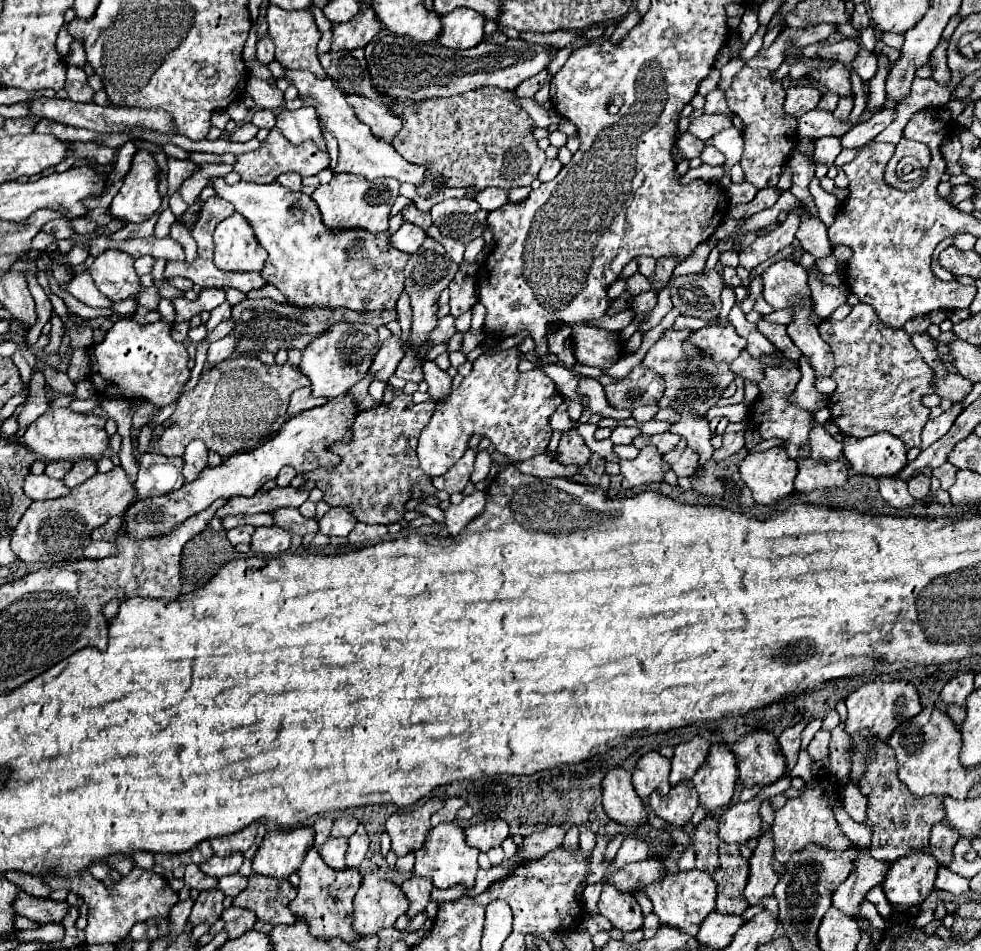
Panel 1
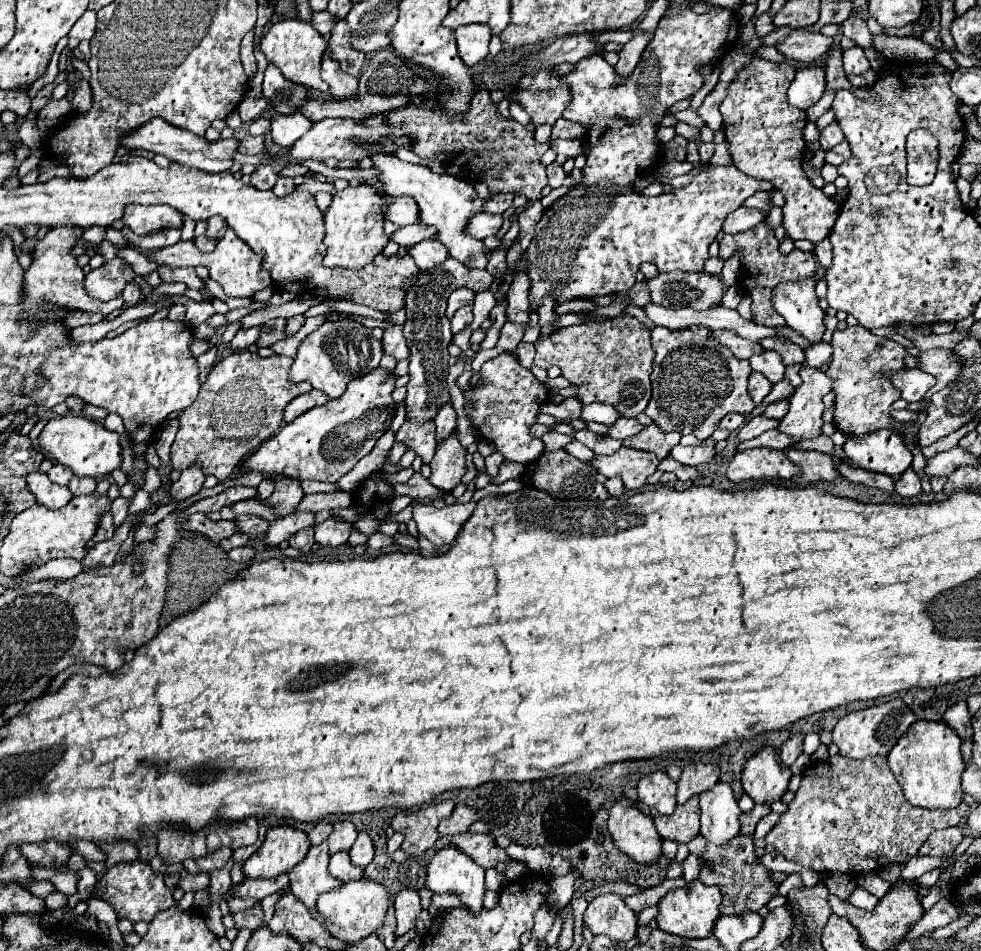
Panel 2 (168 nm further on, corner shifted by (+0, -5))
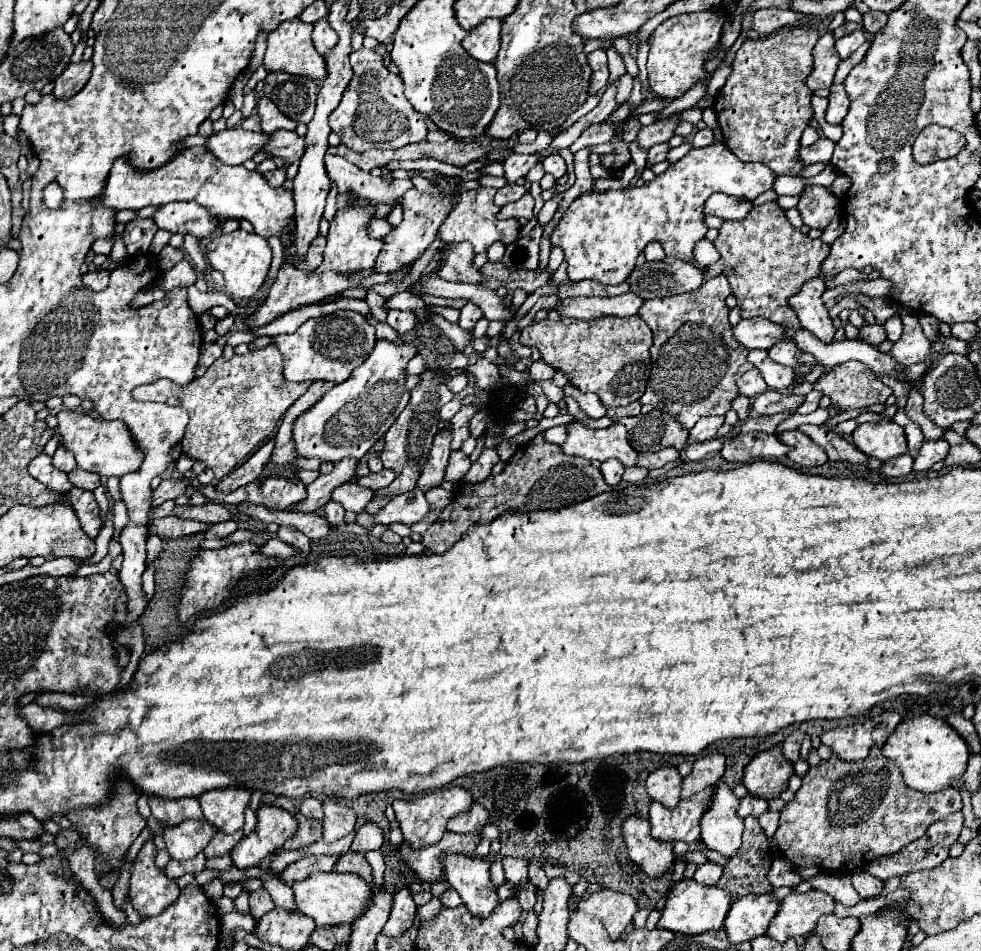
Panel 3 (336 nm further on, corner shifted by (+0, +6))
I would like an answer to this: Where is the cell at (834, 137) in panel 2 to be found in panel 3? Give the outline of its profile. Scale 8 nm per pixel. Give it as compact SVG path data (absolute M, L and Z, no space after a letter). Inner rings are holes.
M832 85L830 97L828 97L828 109L826 109L826 121L830 125L840 125L842 119L848 113L848 95L844 91L844 85Z

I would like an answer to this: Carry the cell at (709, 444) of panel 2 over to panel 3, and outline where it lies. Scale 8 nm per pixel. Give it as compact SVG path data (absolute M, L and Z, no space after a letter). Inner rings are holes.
M702 417L692 429L690 429L690 439L696 443L716 439L718 429L722 427L724 417Z

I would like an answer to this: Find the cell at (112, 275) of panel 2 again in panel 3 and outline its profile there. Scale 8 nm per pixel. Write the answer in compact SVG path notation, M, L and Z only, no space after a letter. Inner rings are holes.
M102 269L102 271L88 271L82 275L82 283L92 289L92 291L104 291L110 283L110 271Z

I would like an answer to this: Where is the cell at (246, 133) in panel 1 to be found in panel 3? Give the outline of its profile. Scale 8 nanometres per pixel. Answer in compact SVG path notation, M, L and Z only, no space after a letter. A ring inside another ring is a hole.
M276 131L272 135L268 135L266 145L262 147L264 153L280 157L284 161L284 167L292 165L294 161L298 161L304 153L304 137L298 137L294 131Z

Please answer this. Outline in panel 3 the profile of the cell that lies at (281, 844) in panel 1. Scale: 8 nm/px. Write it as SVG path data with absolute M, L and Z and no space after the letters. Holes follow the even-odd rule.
M262 805L256 817L258 817L256 831L244 837L230 853L238 869L256 867L262 859L282 849L286 839L294 837L294 833L298 831L296 817L286 809L274 805Z

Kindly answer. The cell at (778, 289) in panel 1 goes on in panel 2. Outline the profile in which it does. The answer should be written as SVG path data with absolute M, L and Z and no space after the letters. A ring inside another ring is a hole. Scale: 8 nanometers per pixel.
M816 278L798 280L798 284L780 284L774 288L774 310L792 330L796 330L808 342L818 344L826 332L826 326L814 286Z

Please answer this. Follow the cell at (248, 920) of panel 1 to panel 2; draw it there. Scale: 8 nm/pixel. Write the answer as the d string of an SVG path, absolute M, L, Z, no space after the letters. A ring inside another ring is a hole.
M256 902L256 906L252 906L248 910L236 912L234 920L236 920L236 928L250 928L250 930L260 928L264 922L264 912L262 912L260 902ZM256 910L258 910L258 914L256 914Z

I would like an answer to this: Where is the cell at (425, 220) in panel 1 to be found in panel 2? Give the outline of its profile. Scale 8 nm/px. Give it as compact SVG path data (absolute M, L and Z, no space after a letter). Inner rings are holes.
M390 196L384 216L398 226L408 226L418 222L418 206L410 196Z

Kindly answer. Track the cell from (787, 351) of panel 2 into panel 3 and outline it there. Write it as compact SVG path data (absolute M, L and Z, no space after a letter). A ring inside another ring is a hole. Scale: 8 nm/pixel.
M780 341L778 345L772 345L768 349L768 355L776 363L782 363L782 365L788 365L788 367L796 367L798 363L808 363L808 365L816 363L816 359L812 355L802 353L792 341Z

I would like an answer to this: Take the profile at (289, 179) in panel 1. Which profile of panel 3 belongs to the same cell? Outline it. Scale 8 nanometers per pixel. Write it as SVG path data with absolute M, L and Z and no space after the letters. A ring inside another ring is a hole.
M280 167L280 169L274 169L274 171L266 171L264 177L272 187L280 187L286 181L286 169Z

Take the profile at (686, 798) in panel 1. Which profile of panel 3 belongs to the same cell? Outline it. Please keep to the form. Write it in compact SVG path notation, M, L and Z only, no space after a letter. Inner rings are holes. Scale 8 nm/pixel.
M712 787L696 793L690 799L680 801L674 809L666 809L658 801L650 803L652 837L660 841L700 841L700 817L706 811Z

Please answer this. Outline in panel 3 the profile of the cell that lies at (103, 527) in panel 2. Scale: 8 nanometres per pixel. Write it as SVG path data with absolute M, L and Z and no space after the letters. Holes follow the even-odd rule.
M72 487L68 491L68 495L70 495L70 503L78 515L78 521L82 523L84 533L94 539L98 535L98 531L102 529L102 517L100 517L100 507L98 507L92 491Z

